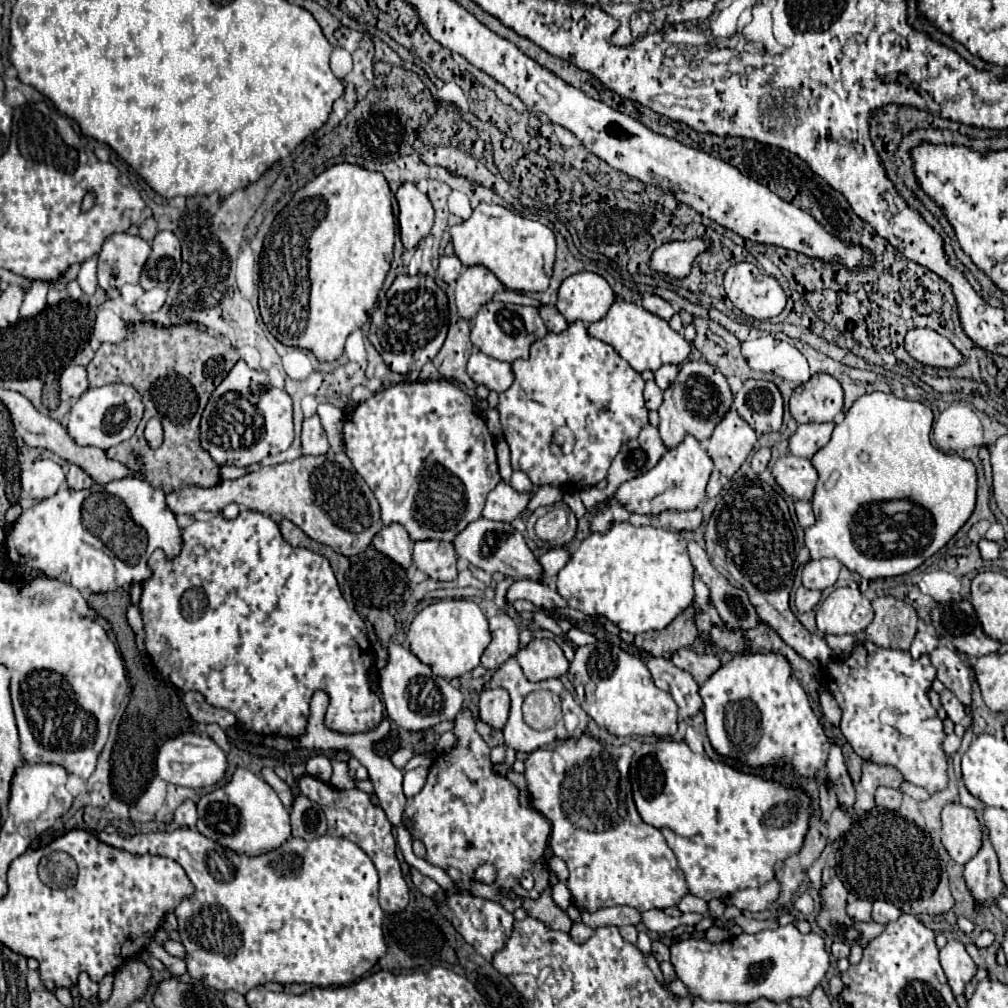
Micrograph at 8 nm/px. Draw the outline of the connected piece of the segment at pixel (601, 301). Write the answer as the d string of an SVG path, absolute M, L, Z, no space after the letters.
M576 273L564 279L556 307L568 323L582 321L590 325L608 313L614 299L616 297L604 277L596 273Z

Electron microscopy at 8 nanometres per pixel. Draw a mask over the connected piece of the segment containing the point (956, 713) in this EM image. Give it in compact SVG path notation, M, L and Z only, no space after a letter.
M944 689L944 691L940 693L940 701L942 701L942 707L944 707L946 715L948 715L954 723L960 723L960 721L966 717L966 713L964 713L964 705L960 705L958 697L956 697L952 691Z

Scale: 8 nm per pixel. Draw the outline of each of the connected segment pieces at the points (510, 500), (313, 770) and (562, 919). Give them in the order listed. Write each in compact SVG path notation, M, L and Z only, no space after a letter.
M500 483L486 499L486 507L482 511L484 519L492 521L514 521L528 505L530 495L520 495L510 485Z
M316 755L316 757L308 759L306 771L308 771L308 775L312 775L312 777L316 777L320 781L328 781L330 775L332 775L332 763L324 755Z
M546 889L538 899L524 899L522 907L526 909L526 913L538 921L542 921L544 925L548 925L554 931L564 931L568 933L572 927L570 917L556 907L556 903L550 897L550 889Z

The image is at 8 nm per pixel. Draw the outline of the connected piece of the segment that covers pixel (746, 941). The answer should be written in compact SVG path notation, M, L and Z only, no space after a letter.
M788 923L778 929L766 929L760 933L742 933L738 937L730 937L722 943L710 943L706 939L684 939L670 947L672 957L670 963L678 979L686 985L688 997L700 997L704 1001L724 1001L732 1005L748 1005L756 999L768 999L774 1003L788 1001L792 997L810 997L812 991L820 985L828 971L828 953L824 949L824 939L818 933L800 933L794 923Z

